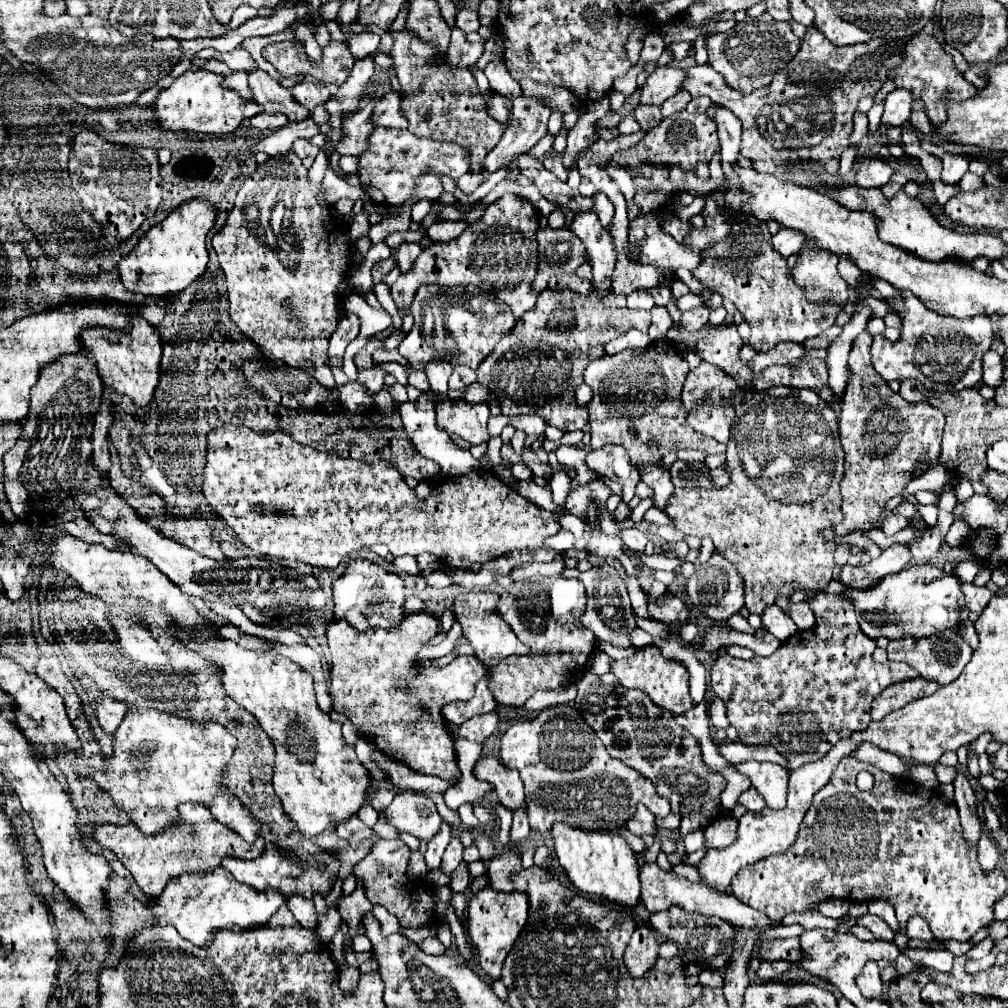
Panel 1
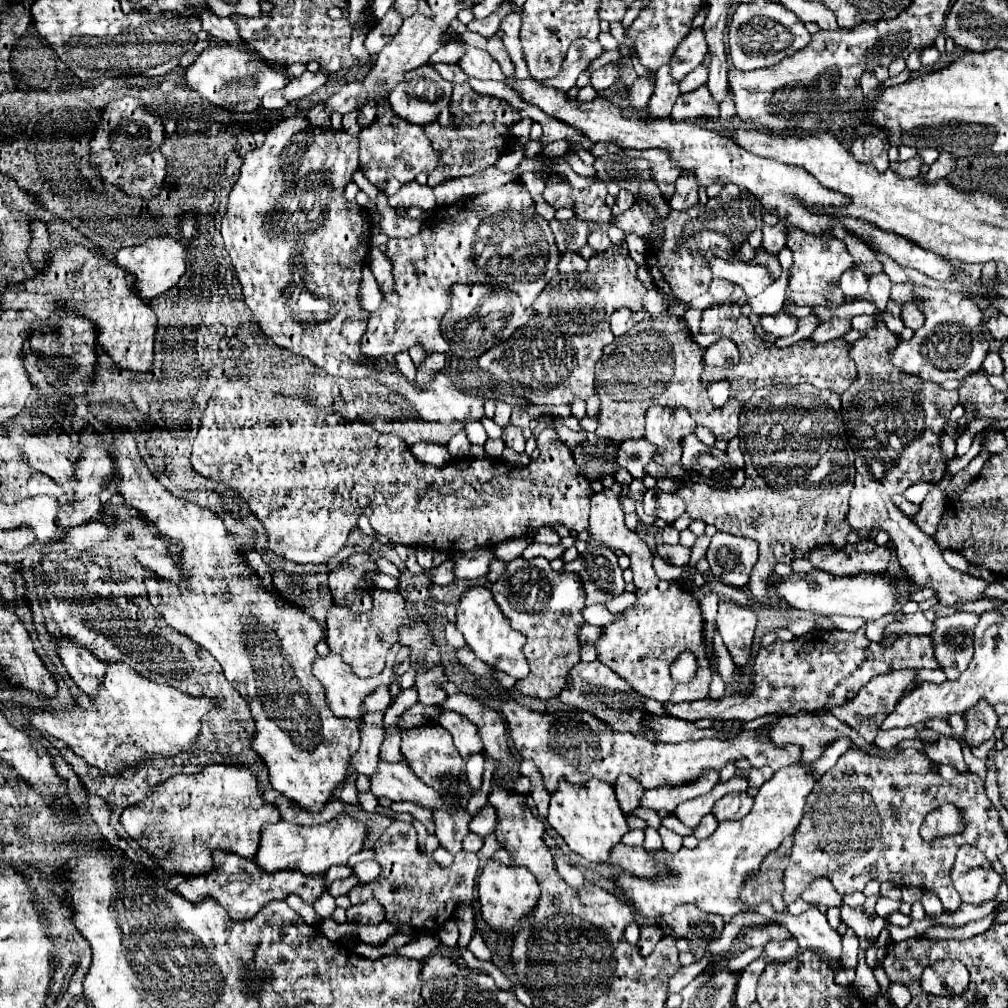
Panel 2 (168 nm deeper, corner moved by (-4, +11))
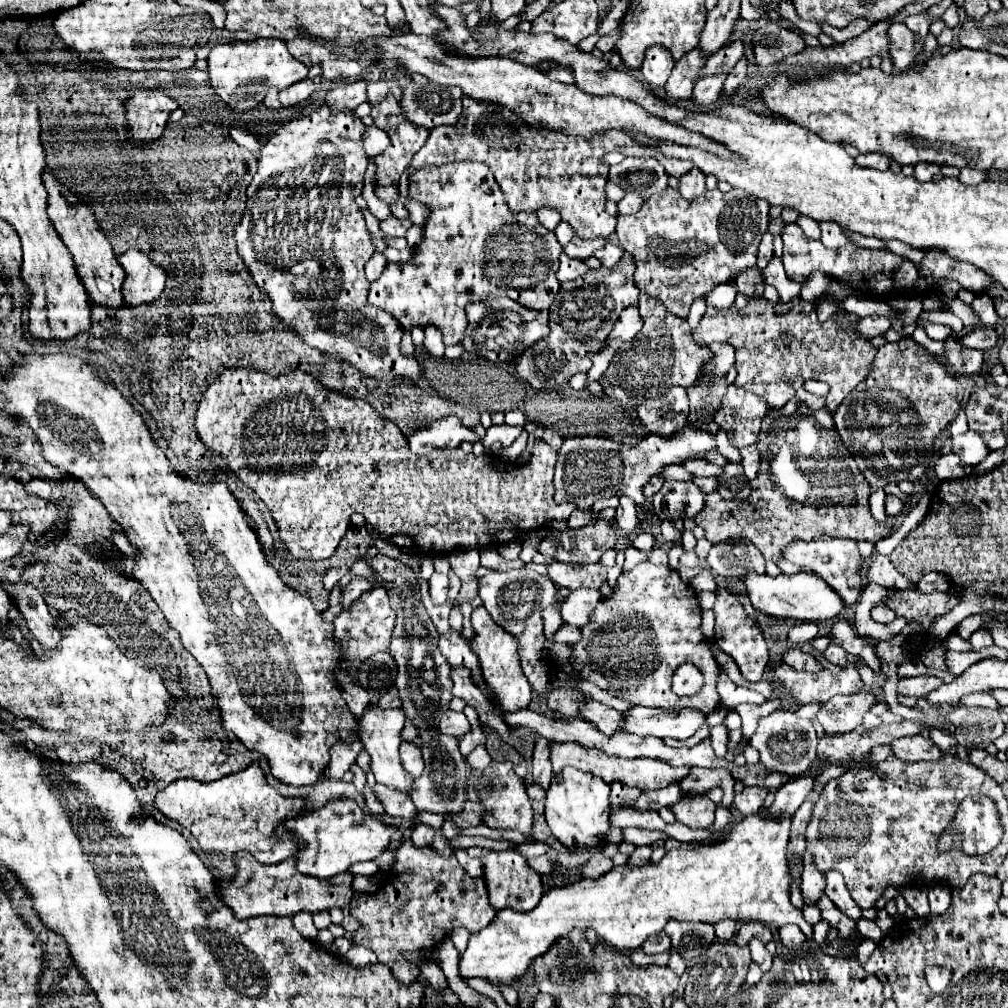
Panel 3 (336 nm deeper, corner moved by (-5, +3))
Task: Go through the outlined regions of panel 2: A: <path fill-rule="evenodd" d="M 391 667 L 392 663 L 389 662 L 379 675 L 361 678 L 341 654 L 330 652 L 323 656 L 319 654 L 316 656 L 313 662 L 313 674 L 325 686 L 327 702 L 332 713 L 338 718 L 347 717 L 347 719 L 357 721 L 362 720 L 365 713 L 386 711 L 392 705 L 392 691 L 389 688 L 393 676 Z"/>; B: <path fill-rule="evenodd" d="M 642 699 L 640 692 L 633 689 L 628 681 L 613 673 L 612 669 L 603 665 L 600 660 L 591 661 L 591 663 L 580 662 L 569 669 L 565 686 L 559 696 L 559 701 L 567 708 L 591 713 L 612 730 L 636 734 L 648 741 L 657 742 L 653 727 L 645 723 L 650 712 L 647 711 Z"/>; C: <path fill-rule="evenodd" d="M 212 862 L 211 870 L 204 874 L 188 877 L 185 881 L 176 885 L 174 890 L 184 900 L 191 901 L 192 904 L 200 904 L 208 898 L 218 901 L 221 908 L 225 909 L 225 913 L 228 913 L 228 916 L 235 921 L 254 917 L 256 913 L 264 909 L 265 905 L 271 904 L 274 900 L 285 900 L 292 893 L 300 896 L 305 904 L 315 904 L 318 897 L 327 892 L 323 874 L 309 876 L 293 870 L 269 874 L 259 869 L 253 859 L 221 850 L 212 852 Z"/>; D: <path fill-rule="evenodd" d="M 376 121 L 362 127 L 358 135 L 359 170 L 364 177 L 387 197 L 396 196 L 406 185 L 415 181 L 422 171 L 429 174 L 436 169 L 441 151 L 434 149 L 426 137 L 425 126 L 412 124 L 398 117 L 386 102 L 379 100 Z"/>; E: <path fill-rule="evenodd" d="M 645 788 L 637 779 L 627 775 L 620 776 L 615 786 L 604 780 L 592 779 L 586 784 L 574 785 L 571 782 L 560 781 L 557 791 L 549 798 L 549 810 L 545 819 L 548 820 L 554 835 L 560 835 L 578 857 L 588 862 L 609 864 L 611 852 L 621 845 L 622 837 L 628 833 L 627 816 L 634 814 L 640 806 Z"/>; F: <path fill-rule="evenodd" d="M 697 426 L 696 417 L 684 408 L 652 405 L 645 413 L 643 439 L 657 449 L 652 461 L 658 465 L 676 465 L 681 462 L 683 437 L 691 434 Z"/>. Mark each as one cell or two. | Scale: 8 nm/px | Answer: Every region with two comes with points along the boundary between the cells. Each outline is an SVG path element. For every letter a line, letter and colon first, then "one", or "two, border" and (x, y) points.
A: two, border (388, 686), (379, 685), (375, 687), (362, 700), (360, 709), (364, 713)
B: one
C: one
D: one
E: two, border (615, 786), (615, 798), (619, 803), (621, 811), (626, 816)
F: one

